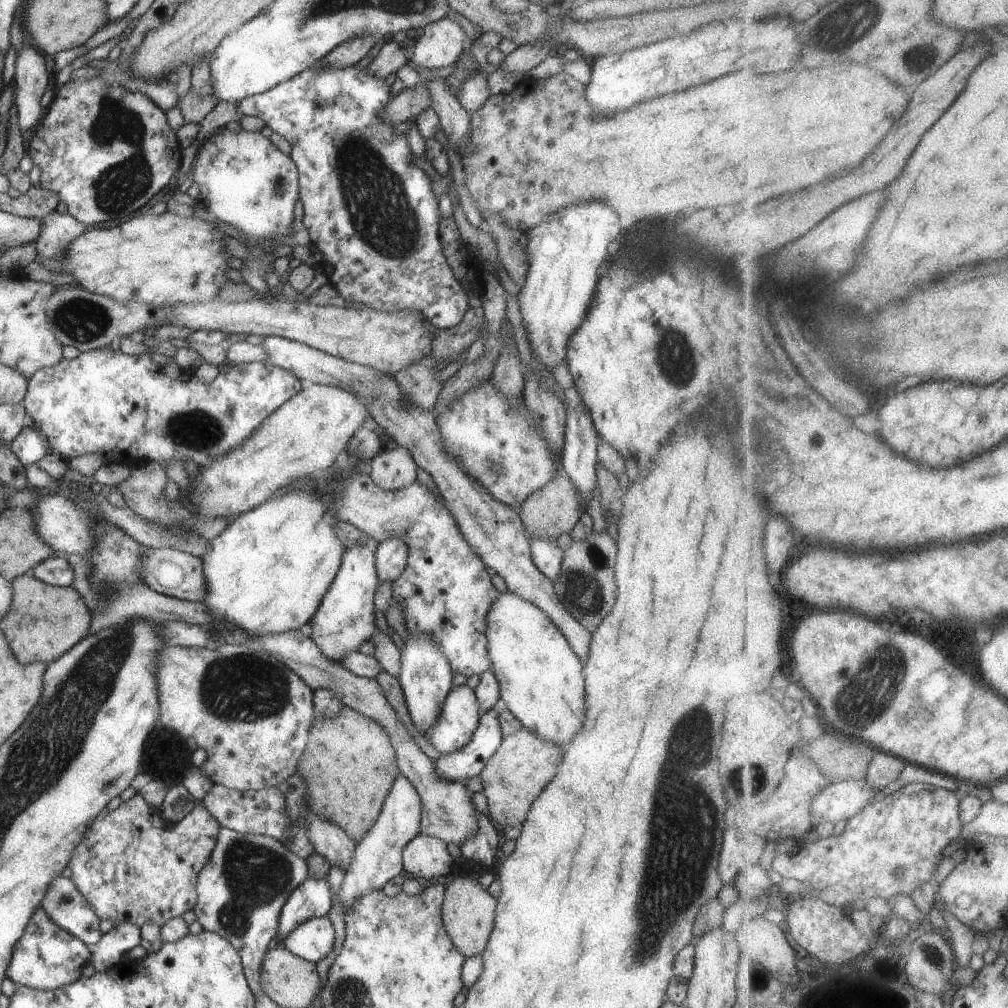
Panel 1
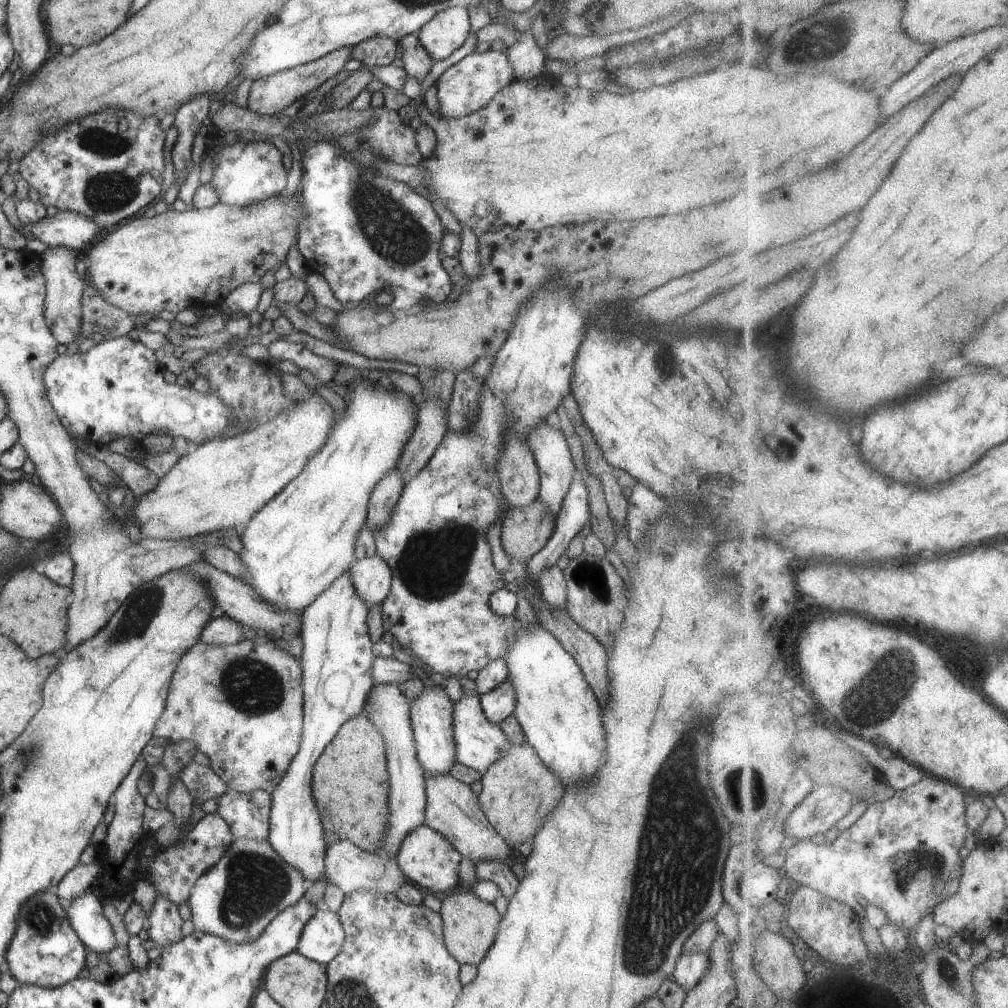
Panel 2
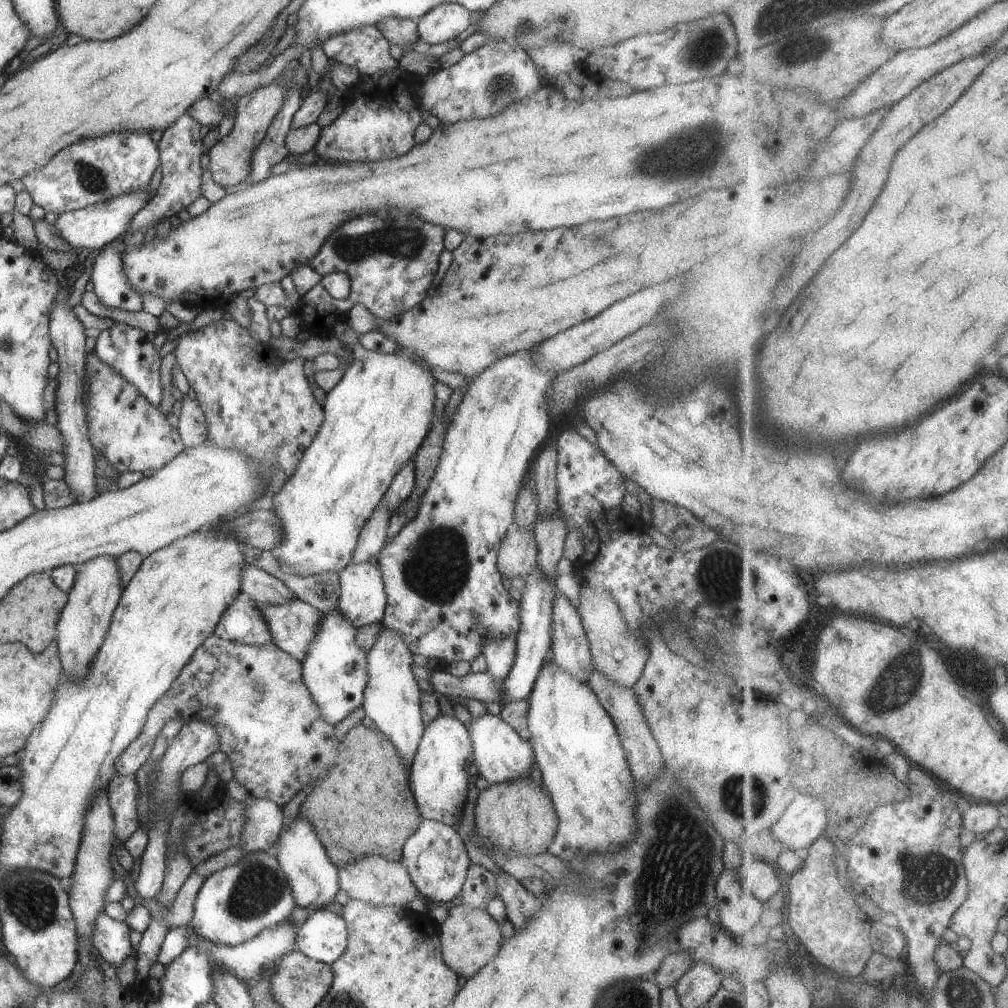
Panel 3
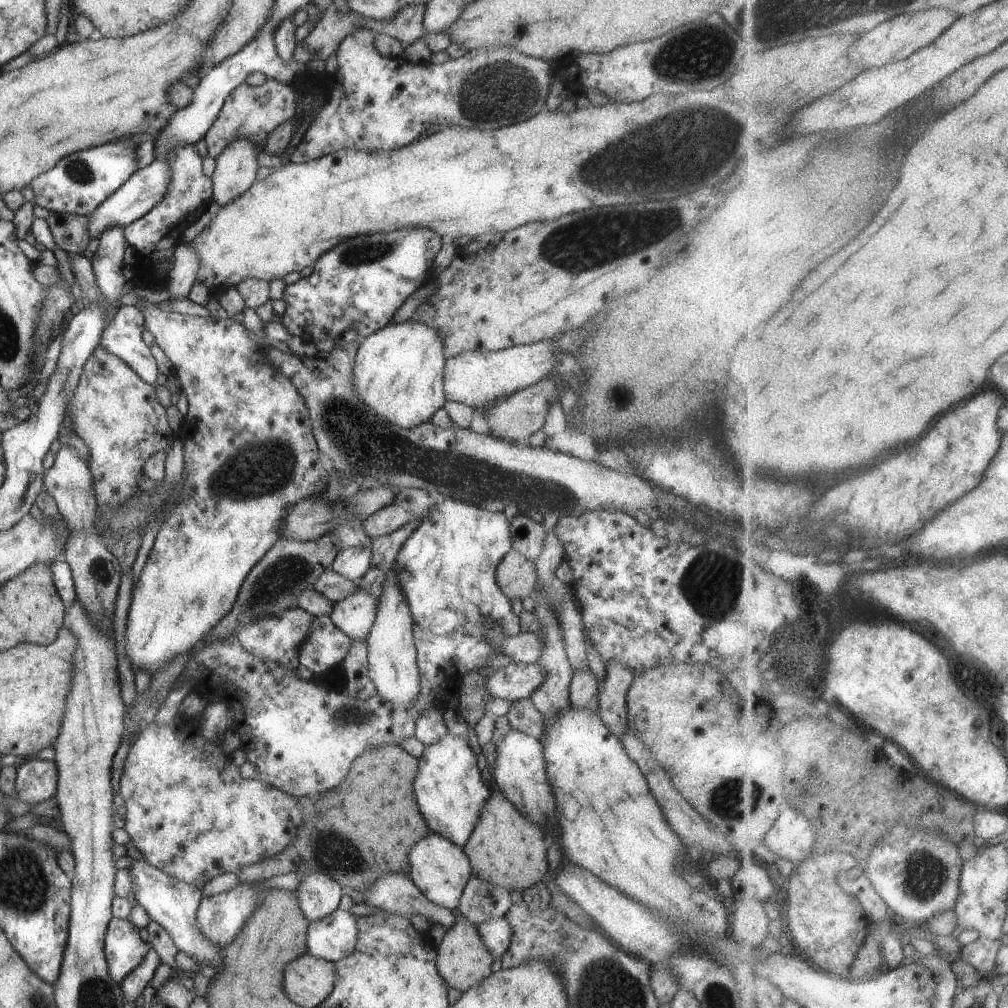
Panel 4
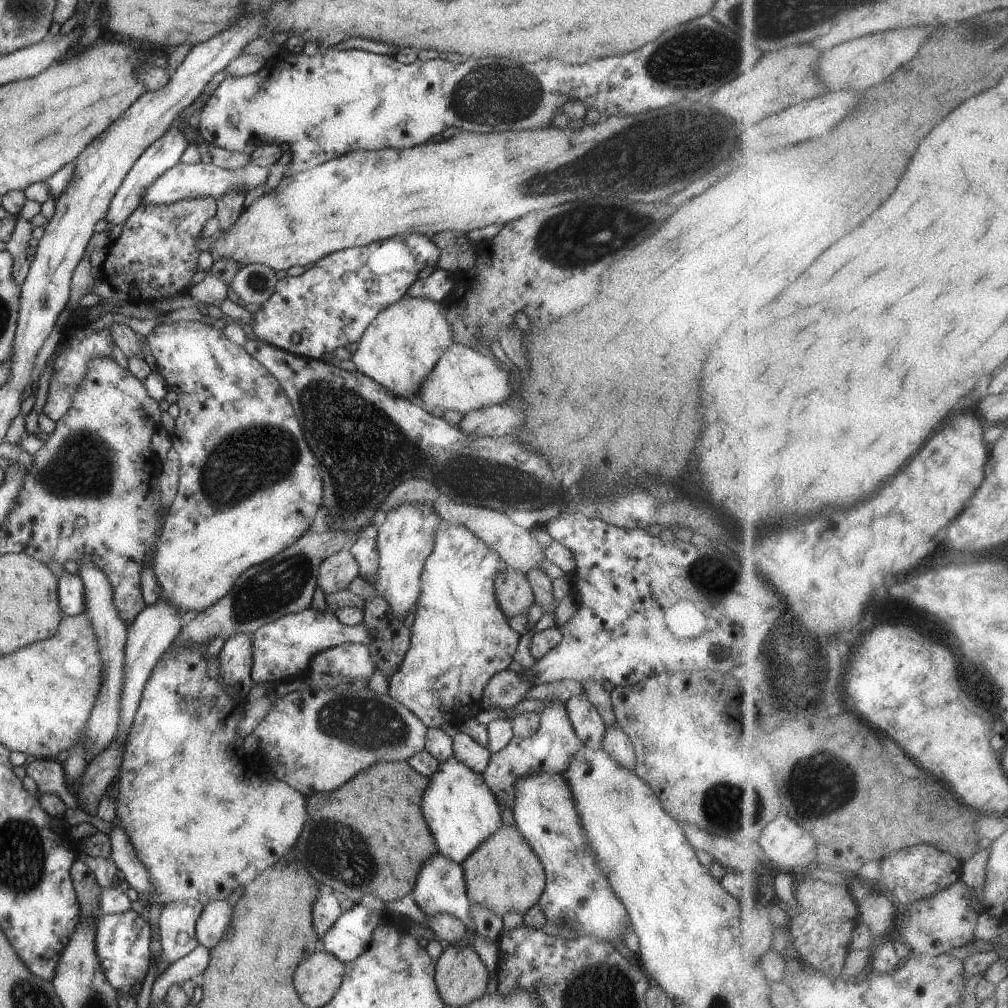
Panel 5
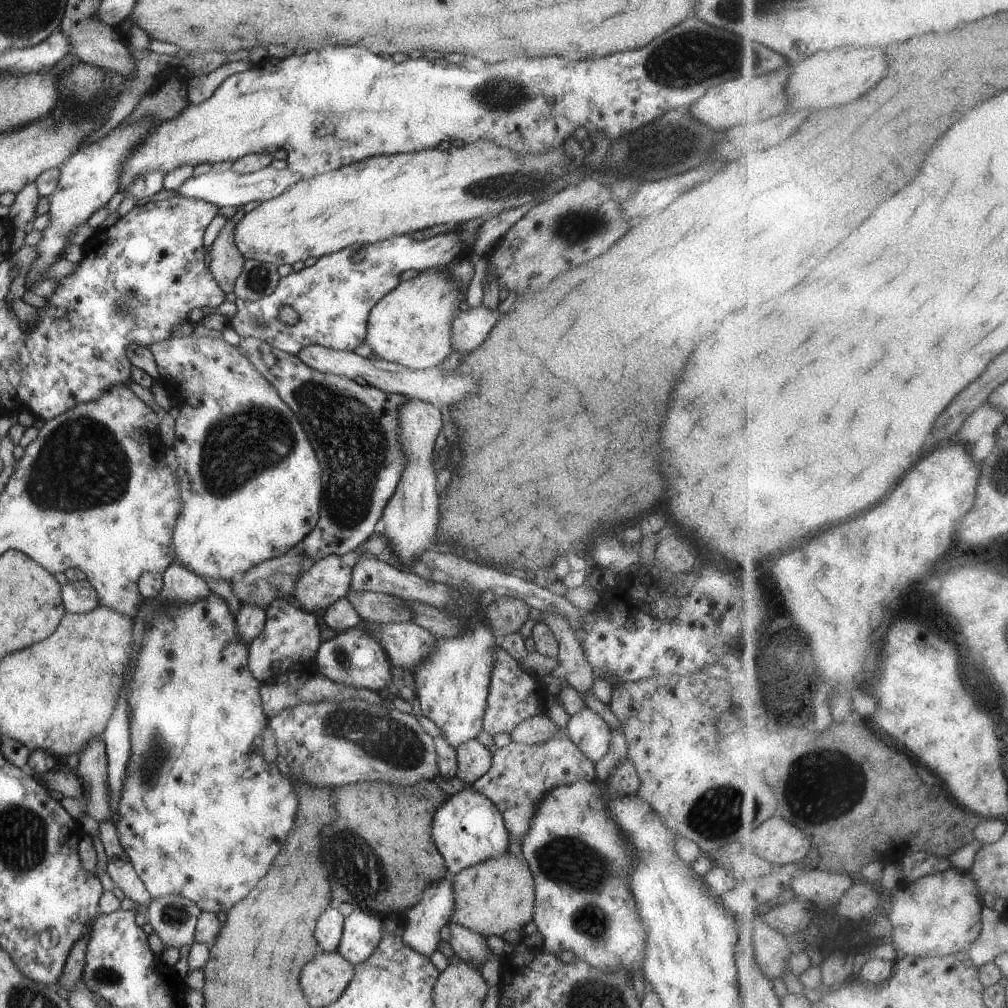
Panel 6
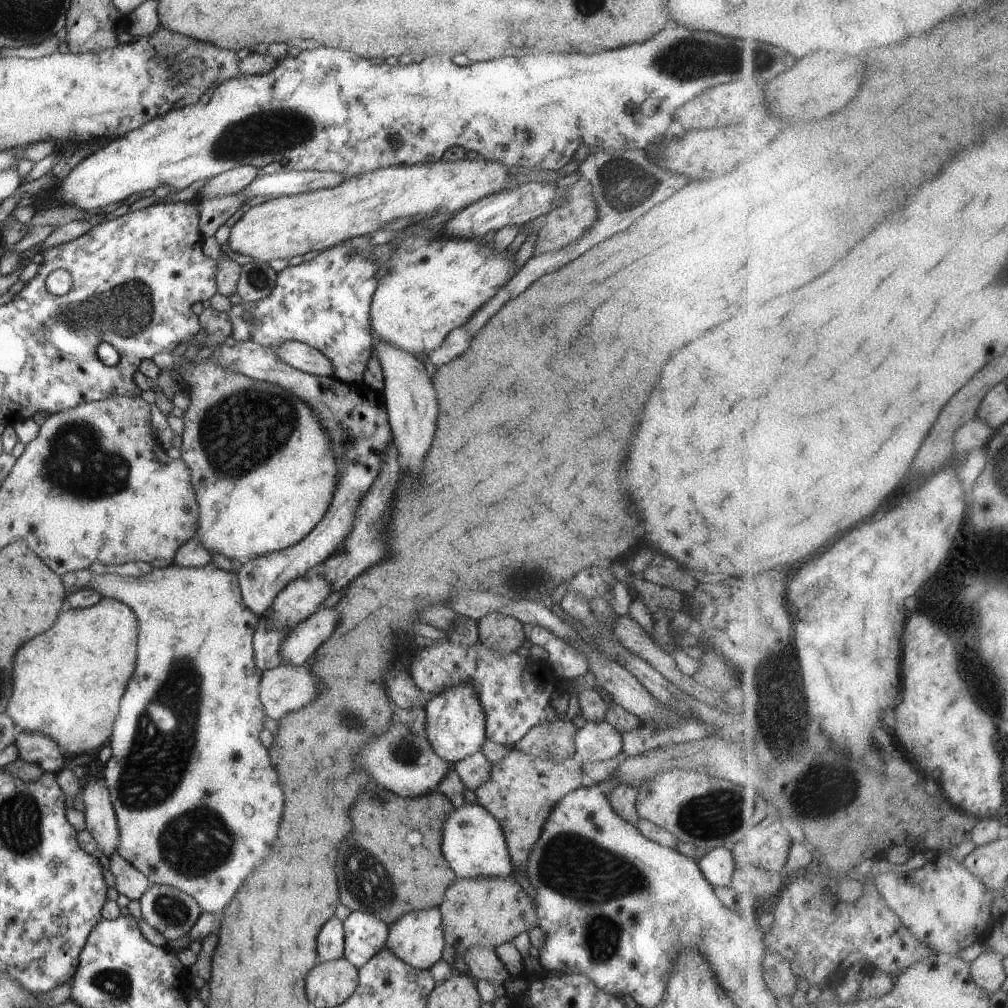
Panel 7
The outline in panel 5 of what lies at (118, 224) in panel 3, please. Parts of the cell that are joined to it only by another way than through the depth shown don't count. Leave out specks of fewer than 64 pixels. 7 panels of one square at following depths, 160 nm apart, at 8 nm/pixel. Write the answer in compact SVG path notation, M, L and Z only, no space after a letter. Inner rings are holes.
M251 162L234 170L222 169L214 163L198 163L188 165L178 163L171 166L162 176L159 176L145 192L142 203L170 204L184 199L197 199L198 197L212 197L216 202L230 191L247 193L252 188L266 183L270 176L270 167L259 167Z

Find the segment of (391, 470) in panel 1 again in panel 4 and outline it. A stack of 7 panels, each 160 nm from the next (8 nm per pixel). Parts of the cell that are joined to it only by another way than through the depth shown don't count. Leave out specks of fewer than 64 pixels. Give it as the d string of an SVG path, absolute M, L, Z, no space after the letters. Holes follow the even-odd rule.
M372 544L370 547L342 548L329 568L341 574L344 578L360 582L370 567L370 560L372 560L371 548Z

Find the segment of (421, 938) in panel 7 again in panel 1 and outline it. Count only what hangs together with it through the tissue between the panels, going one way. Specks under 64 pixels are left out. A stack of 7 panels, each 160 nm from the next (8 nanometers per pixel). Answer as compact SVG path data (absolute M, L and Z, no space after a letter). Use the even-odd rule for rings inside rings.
M418 833L403 850L403 870L407 877L428 883L431 878L446 876L452 868L452 856L448 852L448 845L439 838Z

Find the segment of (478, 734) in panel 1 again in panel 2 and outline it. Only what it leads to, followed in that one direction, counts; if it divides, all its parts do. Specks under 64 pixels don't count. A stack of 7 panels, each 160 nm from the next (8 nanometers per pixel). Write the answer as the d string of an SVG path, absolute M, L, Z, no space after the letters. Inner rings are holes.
M508 676L494 690L479 696L484 714L499 725L512 715L517 705L517 692Z

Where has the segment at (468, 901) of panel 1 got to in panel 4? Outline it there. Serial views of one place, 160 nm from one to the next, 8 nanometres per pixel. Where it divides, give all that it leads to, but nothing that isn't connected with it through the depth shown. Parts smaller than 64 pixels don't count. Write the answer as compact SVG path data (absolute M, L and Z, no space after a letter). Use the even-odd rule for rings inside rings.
M460 916L454 926L451 926L443 936L442 943L436 947L437 958L435 960L438 974L444 979L449 988L456 988L464 994L469 988L479 985L486 980L492 972L492 963L496 960L493 954L481 940L477 931L477 925L466 917Z

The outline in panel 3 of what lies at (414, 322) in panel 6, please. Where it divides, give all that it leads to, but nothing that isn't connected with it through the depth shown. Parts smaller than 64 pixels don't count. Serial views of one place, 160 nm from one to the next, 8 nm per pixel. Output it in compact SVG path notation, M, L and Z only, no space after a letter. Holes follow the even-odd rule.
M347 320L336 324L333 335L343 339L354 352L354 362L346 366L342 380L326 393L324 422L312 444L304 450L296 472L268 501L269 509L274 510L282 522L282 542L272 548L273 556L284 571L298 578L322 572L340 572L352 563L361 529L383 500L396 474L425 440L438 404L431 367L412 350L399 347L390 354L366 350Z

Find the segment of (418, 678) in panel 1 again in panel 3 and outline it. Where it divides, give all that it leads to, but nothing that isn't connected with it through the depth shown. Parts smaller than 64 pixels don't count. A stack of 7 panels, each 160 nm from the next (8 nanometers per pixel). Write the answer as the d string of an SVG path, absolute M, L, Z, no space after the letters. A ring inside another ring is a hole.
M442 712L434 718L432 724L424 728L414 762L410 766L409 786L425 819L442 822L447 826L456 826L463 814L468 792L474 787L468 776L472 767L472 740L470 732L458 718L444 715Z

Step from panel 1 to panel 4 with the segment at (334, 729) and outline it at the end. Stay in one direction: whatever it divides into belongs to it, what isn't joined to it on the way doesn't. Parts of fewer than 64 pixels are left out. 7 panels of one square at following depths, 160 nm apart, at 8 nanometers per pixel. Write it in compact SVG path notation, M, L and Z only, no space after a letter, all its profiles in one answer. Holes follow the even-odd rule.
M385 745L384 747L364 751L362 755L354 759L354 764L352 764L352 768L350 768L350 772L348 772L348 776L346 776L344 784L340 784L338 788L334 788L334 790L330 790L330 792L324 792L324 794L320 794L320 796L305 796L298 800L299 808L302 809L302 812L304 813L305 821L299 828L299 831L294 835L294 842L291 842L280 854L274 857L274 872L276 872L276 874L288 874L290 872L297 872L298 870L319 873L323 872L326 876L335 880L340 886L343 886L348 890L354 888L360 892L369 889L384 873L396 873L408 876L410 868L409 850L420 839L423 839L430 834L426 821L424 820L422 813L419 811L415 799L415 790L413 789L413 782L418 774L418 767L419 764L417 759L398 745ZM356 802L362 802L362 804L358 804L360 808L364 806L364 814L362 814L362 818L366 818L366 816L368 816L368 820L364 820L364 822L370 822L370 824L350 824L350 804L356 804Z

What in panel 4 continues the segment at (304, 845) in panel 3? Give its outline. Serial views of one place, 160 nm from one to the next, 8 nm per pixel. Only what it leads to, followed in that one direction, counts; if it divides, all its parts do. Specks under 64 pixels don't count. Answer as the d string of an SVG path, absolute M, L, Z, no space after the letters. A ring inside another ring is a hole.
M304 871L302 881L294 893L297 894L300 908L309 921L330 916L339 908L339 902L348 889L340 886L323 872Z

